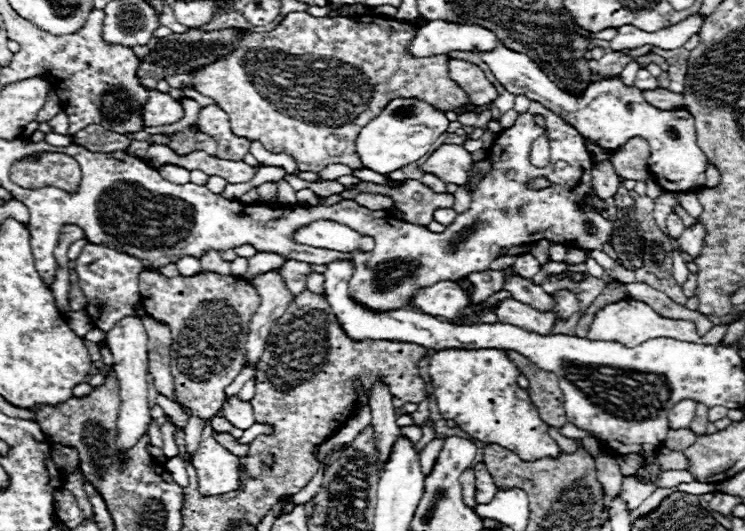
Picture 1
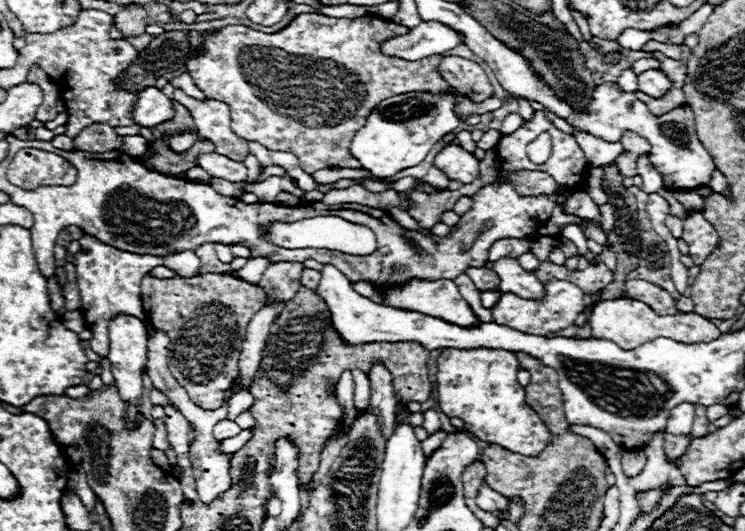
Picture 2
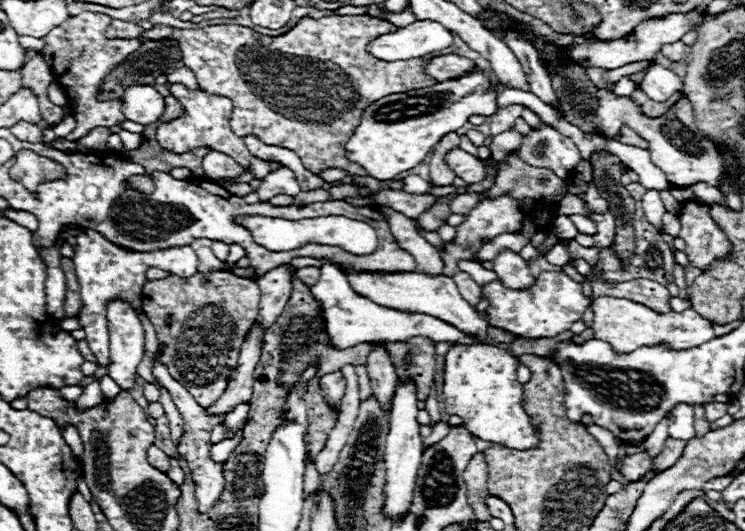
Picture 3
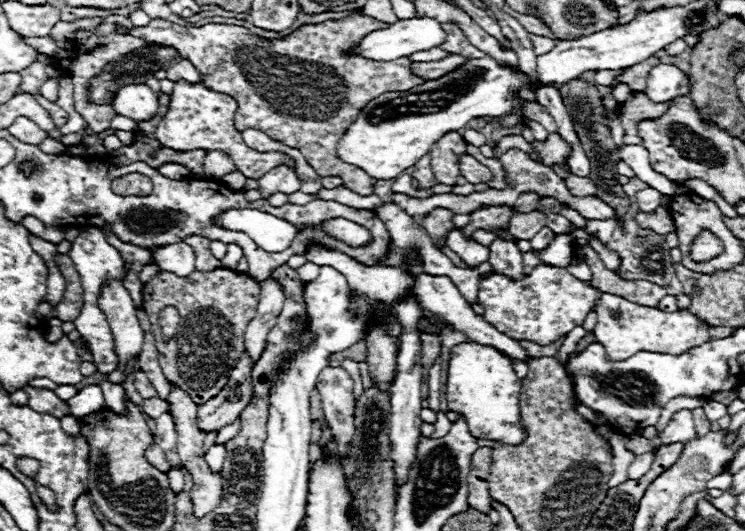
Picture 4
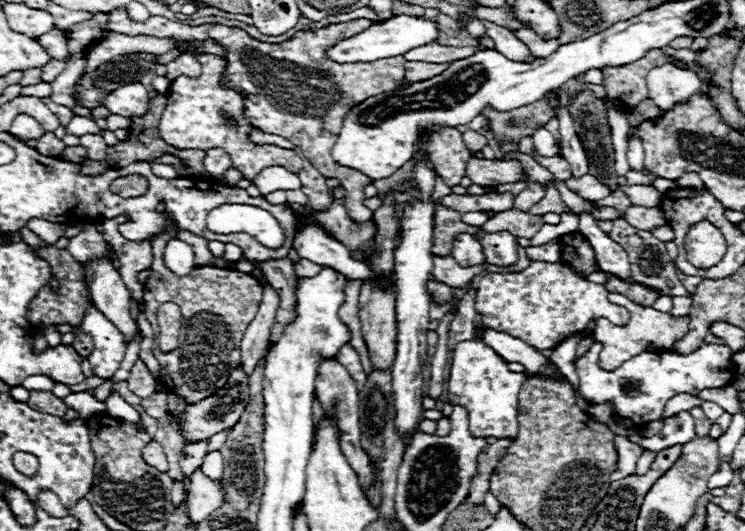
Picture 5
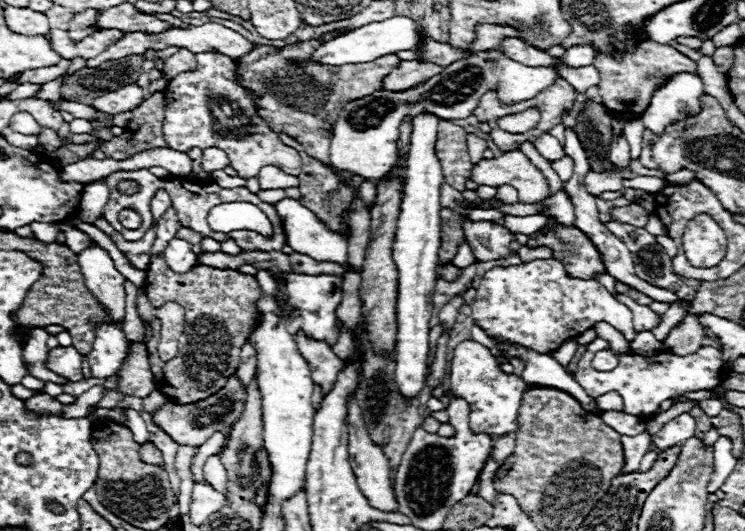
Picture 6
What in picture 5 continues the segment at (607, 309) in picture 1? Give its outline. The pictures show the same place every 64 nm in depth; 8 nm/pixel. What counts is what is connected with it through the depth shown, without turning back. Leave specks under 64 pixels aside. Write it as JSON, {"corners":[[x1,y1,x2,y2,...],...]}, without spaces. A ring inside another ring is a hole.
{"corners":[[616,292,610,294,610,300,614,304,626,306,626,310,630,312,630,322,628,322,628,326,614,326,606,318,596,320,594,340,604,344,604,348,600,352,600,368,604,368,604,370,614,370,616,366,620,366,620,362,624,362,624,360,628,360,628,358,644,352,648,342,654,342,660,350,670,350,672,348,672,342,676,338,684,336,684,332,688,330,688,316,684,316,684,318,670,318,664,312,658,312,658,310,650,308,650,306,640,306,640,304,628,300,622,294,616,294]]}

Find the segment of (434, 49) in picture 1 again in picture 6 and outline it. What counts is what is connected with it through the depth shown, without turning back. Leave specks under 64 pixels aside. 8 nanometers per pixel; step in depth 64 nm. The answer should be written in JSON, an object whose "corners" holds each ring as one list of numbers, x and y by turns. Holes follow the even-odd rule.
{"corners":[[392,16,382,22,370,22,364,24,348,34,340,34,334,40,328,40,316,48,316,54,312,54,314,62,330,64,330,66,342,66,342,64,358,64,358,62,370,62,386,54,394,54,400,50,412,50,420,40,422,26,406,16]]}

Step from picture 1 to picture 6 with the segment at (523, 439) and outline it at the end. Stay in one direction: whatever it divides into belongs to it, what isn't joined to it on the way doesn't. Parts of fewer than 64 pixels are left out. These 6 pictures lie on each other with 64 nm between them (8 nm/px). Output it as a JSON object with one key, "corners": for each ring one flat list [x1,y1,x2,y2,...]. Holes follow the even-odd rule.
{"corners":[[464,340,456,346,450,366,450,390,470,404,470,426,480,434,508,434,518,430,518,408,526,384,514,374,504,374,498,368,490,350,474,340]]}

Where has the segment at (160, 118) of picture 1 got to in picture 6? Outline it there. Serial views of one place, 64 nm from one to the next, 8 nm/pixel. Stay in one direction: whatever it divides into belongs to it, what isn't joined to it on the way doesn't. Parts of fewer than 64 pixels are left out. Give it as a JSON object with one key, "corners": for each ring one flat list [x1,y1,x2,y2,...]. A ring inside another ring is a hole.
{"corners":[[136,84,124,86,116,92,108,92,104,96,98,96,96,100,92,100,92,108,98,112,106,112,106,114,118,114,118,112,126,112,126,110,134,110,140,102,142,102,142,88]]}

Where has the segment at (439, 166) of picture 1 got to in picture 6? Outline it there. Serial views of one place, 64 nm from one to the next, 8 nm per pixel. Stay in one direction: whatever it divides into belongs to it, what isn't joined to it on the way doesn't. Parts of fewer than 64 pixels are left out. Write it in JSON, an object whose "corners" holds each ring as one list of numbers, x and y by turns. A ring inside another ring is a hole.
{"corners":[[512,150,500,158,480,160,472,168,470,176,480,186,502,186,510,184,519,192,519,202,538,202,550,194,548,180,544,174,520,152]]}

